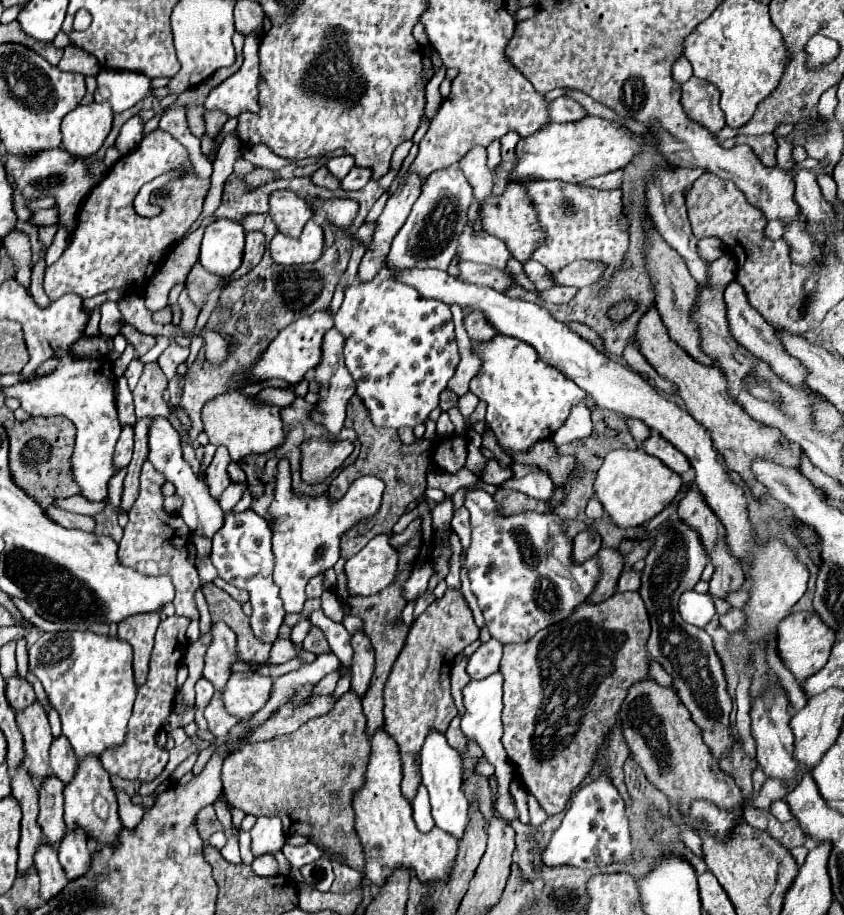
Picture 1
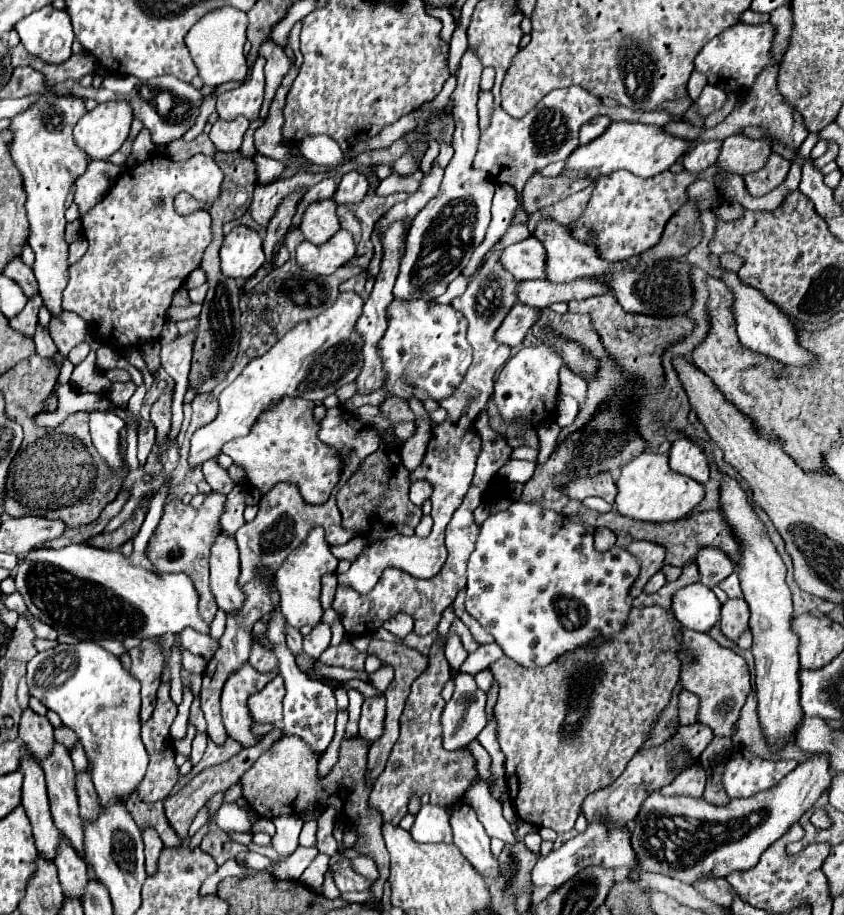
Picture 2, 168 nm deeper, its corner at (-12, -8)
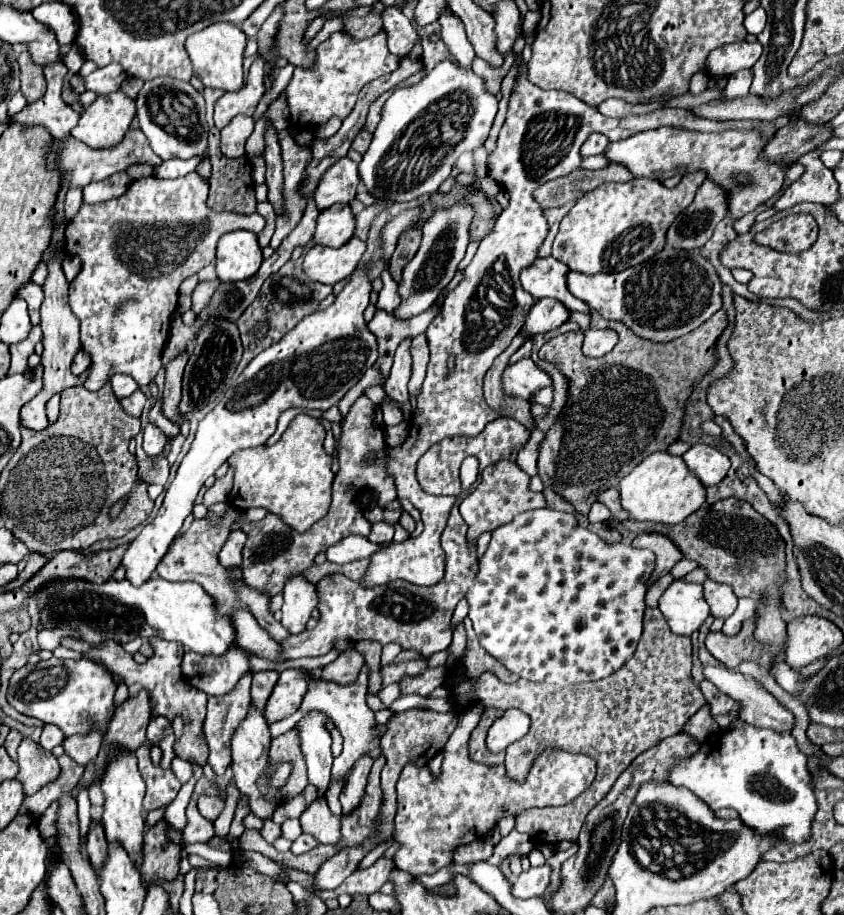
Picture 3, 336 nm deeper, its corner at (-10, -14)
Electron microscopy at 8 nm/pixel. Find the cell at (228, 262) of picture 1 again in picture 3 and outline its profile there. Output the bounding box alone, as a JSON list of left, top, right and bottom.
[216,230,262,282]

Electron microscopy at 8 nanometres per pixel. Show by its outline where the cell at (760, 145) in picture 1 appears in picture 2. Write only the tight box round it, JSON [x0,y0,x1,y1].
[744,152,790,196]

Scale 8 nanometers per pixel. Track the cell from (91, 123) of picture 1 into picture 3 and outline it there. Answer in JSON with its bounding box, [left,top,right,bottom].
[72,90,134,148]

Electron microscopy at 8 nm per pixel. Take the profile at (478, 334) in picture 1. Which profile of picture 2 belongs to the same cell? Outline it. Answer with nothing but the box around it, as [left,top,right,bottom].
[494,306,536,346]

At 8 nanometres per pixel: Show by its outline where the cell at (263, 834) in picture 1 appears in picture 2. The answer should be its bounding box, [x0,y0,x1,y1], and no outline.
[272,818,302,854]

